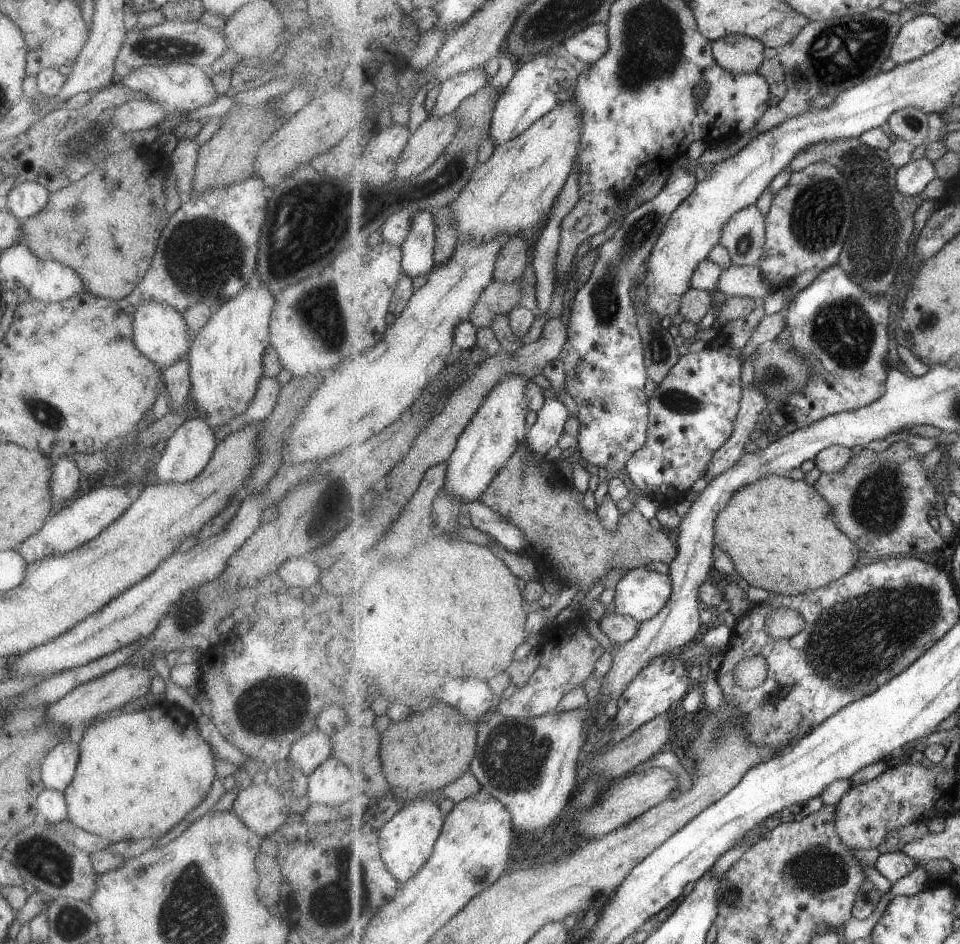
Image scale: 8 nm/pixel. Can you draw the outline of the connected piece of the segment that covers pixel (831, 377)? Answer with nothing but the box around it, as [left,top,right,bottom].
[782,262,890,429]

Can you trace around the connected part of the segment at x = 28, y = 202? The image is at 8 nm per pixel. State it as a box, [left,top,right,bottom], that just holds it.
[7,181,51,220]

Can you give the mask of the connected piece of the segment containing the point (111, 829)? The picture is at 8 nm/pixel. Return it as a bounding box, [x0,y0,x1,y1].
[63,704,217,842]

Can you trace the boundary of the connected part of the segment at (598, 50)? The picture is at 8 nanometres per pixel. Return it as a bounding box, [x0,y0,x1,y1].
[564,23,610,64]

